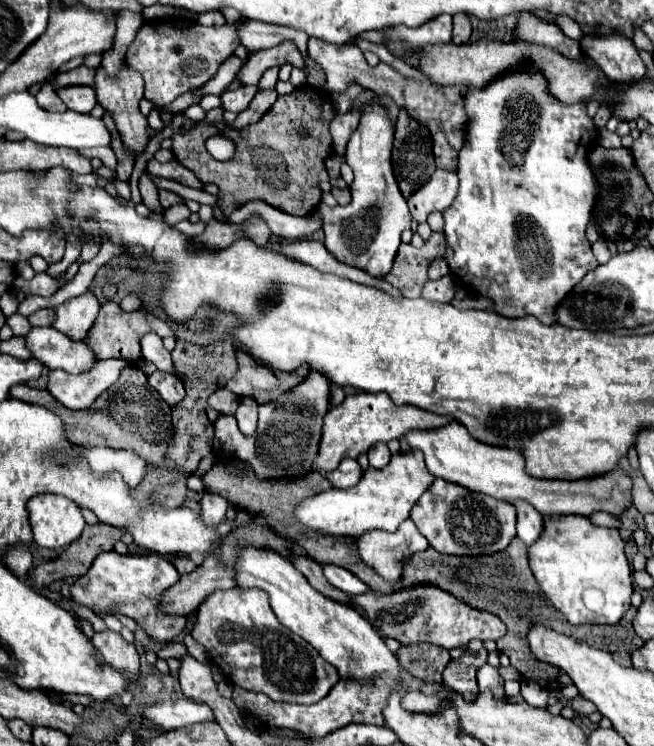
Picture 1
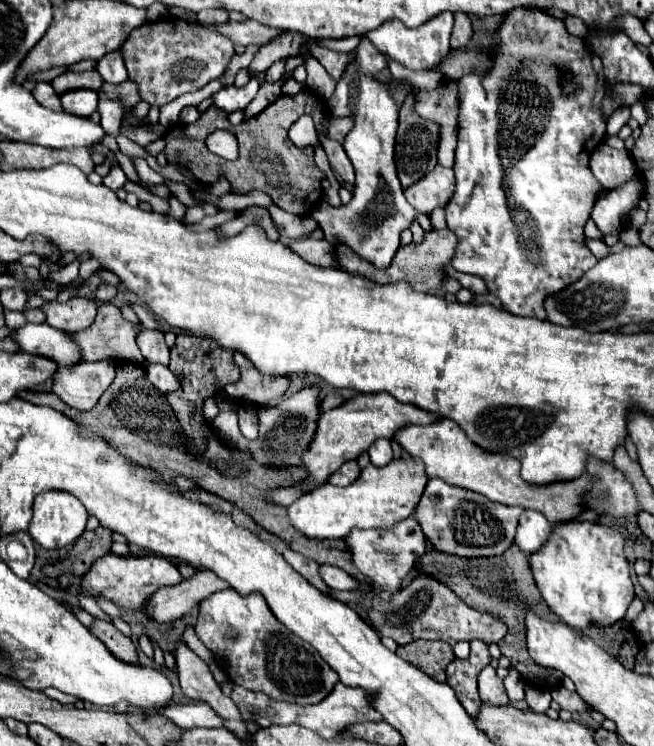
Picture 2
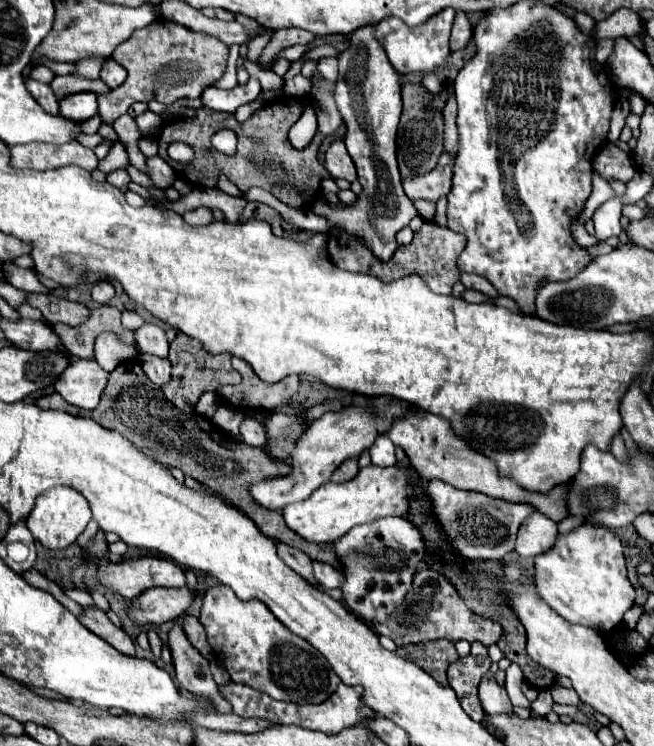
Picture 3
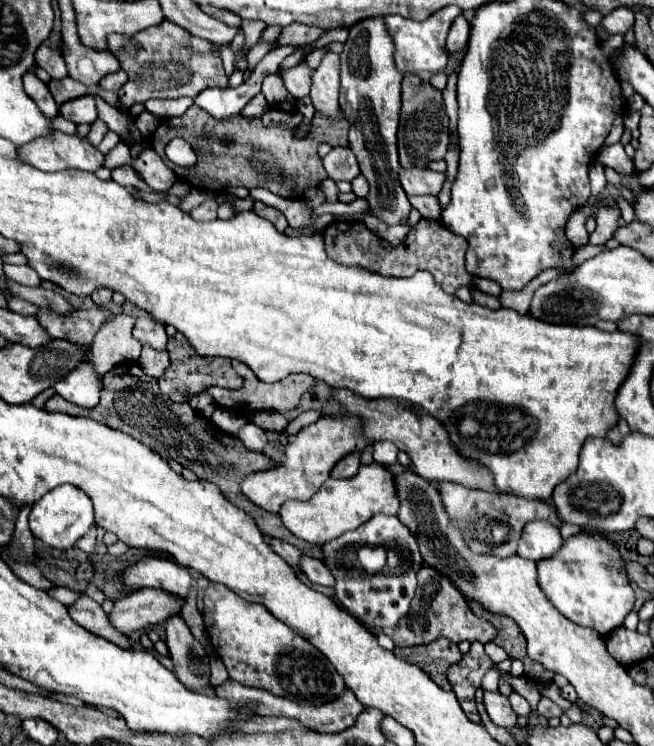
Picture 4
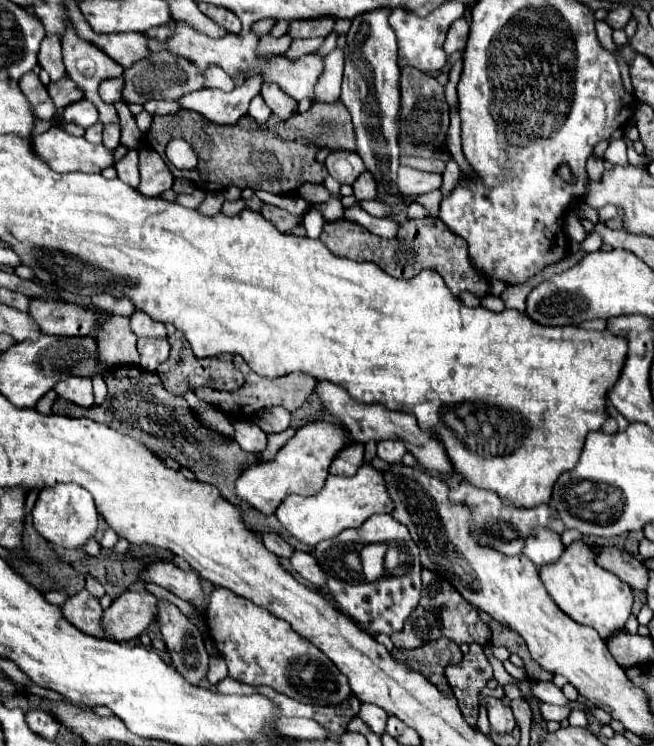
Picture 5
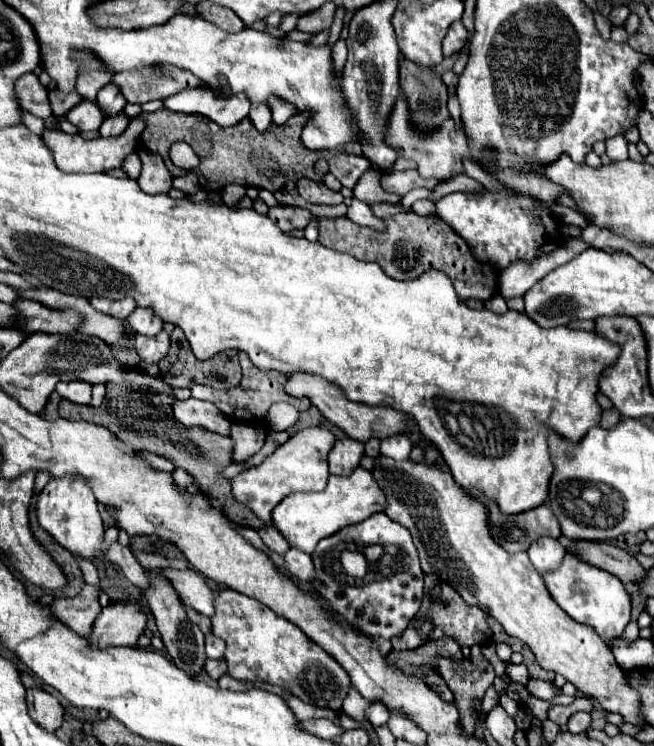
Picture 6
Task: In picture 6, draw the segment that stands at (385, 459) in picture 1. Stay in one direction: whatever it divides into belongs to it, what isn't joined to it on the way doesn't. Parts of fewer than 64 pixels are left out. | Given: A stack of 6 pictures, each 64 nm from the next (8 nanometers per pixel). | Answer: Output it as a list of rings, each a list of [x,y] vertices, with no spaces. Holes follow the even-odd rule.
[[[406,432],[394,434],[390,438],[384,438],[380,444],[380,454],[390,456],[394,460],[406,460],[410,456],[410,450],[414,448],[414,442]]]

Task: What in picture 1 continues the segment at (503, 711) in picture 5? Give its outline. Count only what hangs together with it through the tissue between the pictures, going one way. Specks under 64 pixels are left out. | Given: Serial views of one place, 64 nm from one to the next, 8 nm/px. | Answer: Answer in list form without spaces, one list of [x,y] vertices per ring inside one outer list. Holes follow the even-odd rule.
[[[484,664],[478,670],[478,688],[480,688],[480,692],[490,690],[494,694],[494,698],[500,698],[500,700],[506,698],[506,694],[504,694],[504,680],[500,678],[498,668],[494,668],[490,664]]]

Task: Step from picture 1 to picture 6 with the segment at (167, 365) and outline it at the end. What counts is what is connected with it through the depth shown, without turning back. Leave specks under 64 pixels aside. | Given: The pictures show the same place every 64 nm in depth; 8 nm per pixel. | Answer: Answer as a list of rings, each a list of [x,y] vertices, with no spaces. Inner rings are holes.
[[[138,306],[130,316],[128,316],[128,322],[132,326],[132,330],[136,334],[146,334],[146,336],[154,336],[162,330],[162,320],[156,318],[152,314],[152,308],[142,308]]]

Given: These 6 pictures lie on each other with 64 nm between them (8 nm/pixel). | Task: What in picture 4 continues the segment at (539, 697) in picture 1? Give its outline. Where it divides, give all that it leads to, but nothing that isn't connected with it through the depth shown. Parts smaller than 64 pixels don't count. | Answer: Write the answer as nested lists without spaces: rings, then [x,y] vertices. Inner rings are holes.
[[[542,698],[540,700],[540,704],[538,704],[538,714],[542,716],[542,718],[560,718],[560,716],[564,716],[564,710],[562,708],[558,708],[554,702],[550,702],[548,698]]]

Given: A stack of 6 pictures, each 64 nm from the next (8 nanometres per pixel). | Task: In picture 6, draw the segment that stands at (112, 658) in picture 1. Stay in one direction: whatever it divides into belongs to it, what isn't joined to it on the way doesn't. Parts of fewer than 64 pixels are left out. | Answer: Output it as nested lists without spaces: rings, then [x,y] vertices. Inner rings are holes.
[[[86,584],[76,598],[54,598],[54,602],[48,604],[48,610],[54,618],[58,618],[58,622],[66,624],[76,634],[88,636],[92,632],[92,624],[98,612],[102,610],[98,594],[100,594],[98,586]]]

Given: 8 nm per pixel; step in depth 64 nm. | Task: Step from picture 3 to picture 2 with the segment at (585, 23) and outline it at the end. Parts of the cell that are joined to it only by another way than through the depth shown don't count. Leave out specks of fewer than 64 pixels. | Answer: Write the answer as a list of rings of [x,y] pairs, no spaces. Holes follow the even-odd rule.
[[[566,16],[564,18],[566,22],[566,28],[572,36],[578,36],[578,38],[584,38],[588,34],[588,26],[584,26],[584,22],[580,22],[580,18],[572,18],[572,16]]]

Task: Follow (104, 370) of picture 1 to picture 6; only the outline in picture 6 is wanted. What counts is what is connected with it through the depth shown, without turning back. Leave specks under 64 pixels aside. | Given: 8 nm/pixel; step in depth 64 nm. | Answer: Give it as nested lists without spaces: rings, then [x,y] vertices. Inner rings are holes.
[[[70,380],[70,382],[60,382],[56,386],[56,392],[66,398],[66,400],[72,400],[76,404],[90,404],[90,392],[92,392],[92,386],[88,382],[82,382],[82,380]]]

